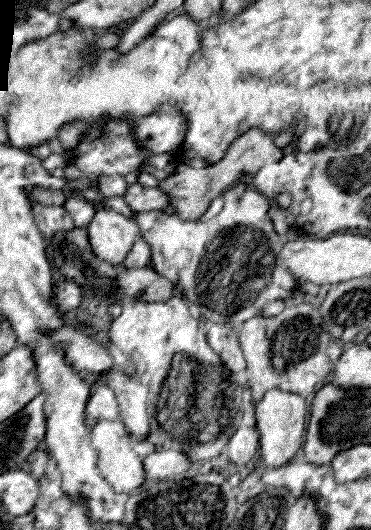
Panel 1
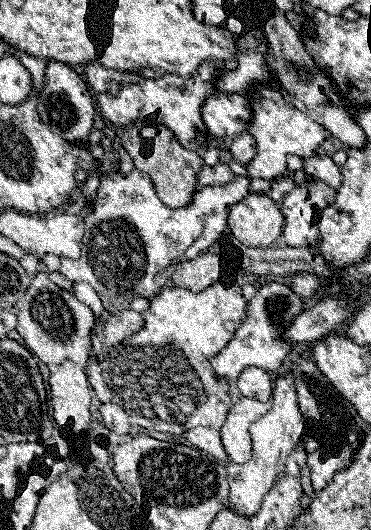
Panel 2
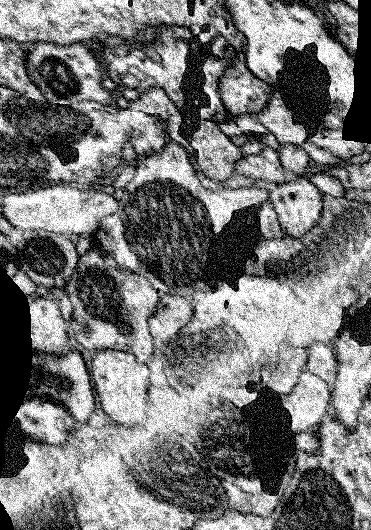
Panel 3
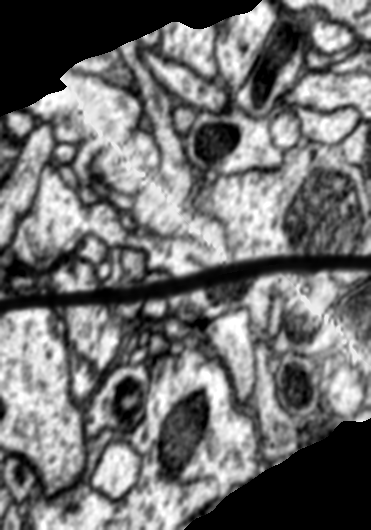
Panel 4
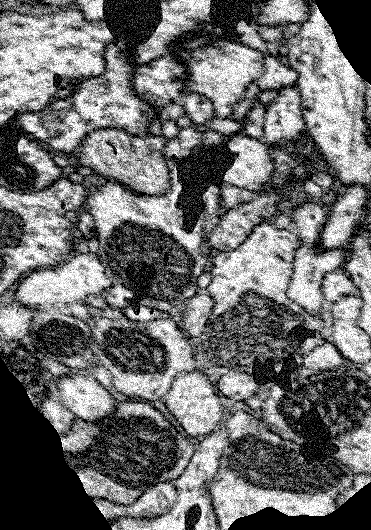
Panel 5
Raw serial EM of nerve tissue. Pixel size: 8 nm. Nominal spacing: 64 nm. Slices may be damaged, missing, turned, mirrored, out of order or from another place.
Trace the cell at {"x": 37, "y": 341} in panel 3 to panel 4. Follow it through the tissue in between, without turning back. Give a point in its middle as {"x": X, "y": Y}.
{"x": 345, "y": 393}

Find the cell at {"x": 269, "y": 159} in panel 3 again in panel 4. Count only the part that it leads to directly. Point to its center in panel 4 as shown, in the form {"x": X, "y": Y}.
{"x": 134, "y": 265}

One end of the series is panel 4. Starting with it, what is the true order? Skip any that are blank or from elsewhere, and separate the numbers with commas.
4, 2, 5, 1, 3

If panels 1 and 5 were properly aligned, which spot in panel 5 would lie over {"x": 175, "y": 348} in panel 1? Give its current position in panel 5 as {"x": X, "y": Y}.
{"x": 246, "y": 285}

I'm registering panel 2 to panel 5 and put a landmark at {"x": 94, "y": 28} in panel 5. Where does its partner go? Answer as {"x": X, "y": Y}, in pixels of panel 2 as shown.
{"x": 203, "y": 33}

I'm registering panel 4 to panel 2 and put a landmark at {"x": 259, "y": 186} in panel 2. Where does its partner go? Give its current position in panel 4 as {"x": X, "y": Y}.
{"x": 127, "y": 222}

